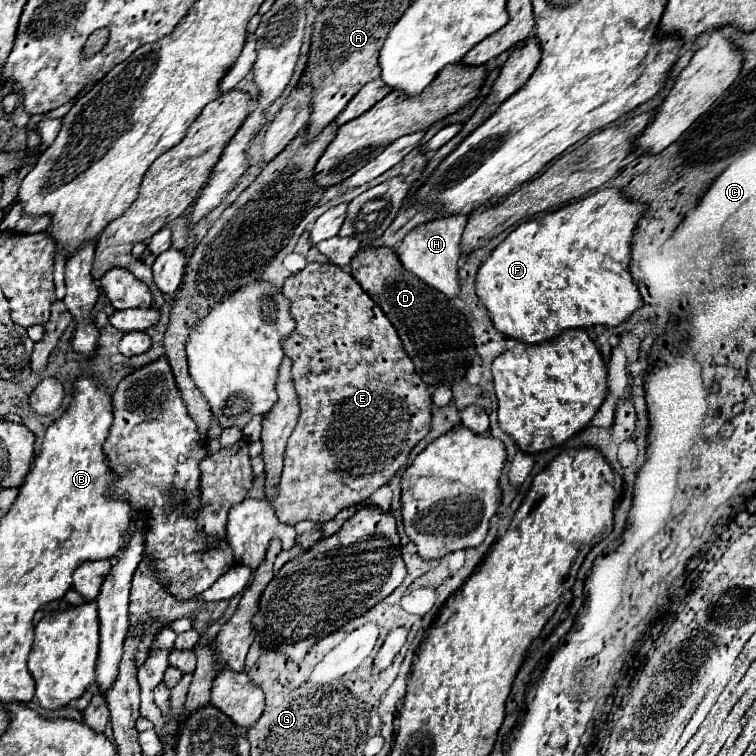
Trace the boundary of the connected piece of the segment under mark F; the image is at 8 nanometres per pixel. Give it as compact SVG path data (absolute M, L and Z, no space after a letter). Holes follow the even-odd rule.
M605 189L585 199L573 201L553 213L521 223L479 267L475 281L477 297L489 311L495 329L505 337L513 337L523 343L535 345L557 337L565 329L589 329L595 325L617 327L625 319L629 319L637 309L643 307L637 285L633 283L627 269L631 255L631 239L637 229L637 221L643 213L643 203L627 201L623 193L619 193L619 189ZM605 257L617 261L623 267L621 273L605 269Z

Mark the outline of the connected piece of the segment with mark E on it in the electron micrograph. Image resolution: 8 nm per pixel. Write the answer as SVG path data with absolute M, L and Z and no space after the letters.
M309 263L303 271L291 275L281 291L289 299L297 321L293 335L287 337L283 347L293 361L300 414L287 443L279 495L271 505L281 523L295 525L303 519L325 523L347 505L369 499L373 491L389 483L407 461L411 449L429 433L433 403L395 327L347 269L331 263Z

